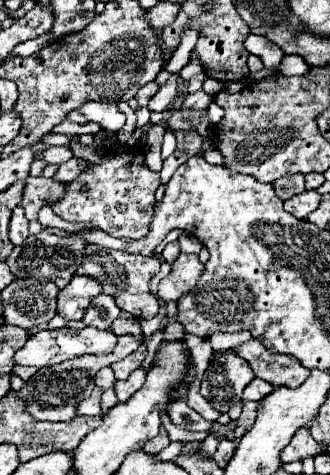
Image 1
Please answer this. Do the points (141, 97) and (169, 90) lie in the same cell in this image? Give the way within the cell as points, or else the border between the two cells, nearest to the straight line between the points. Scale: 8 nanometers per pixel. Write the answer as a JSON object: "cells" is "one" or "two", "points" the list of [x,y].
{"cells":"two","points":[[147,107],[148,103],[150,102],[150,99],[158,92],[159,86]]}

